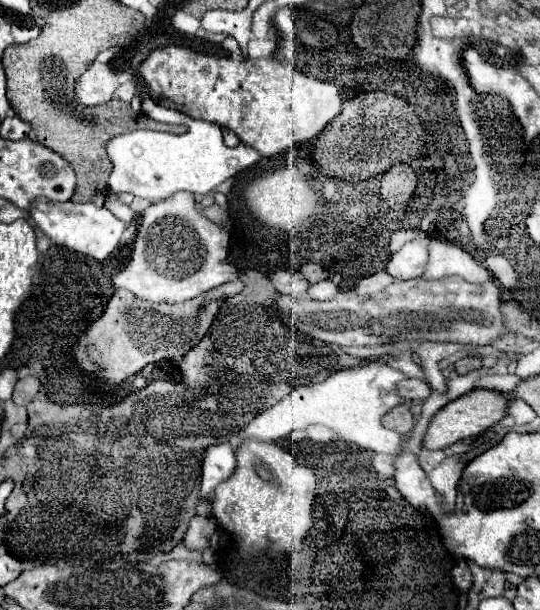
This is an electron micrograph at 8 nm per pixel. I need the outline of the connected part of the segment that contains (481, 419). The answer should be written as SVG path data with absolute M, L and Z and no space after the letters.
M473 389L473 391L457 397L455 401L447 403L441 411L435 413L435 417L431 419L429 429L423 437L423 447L427 447L427 449L445 449L445 447L449 447L449 445L453 445L461 439L477 437L479 433L497 425L505 417L507 405L509 405L509 399L499 391Z

